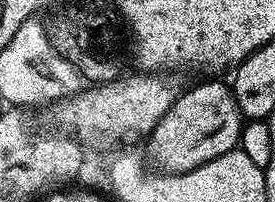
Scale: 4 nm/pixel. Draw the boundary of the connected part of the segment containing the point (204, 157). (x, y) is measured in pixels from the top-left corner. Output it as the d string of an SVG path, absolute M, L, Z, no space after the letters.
M204 82L201 86L192 86L185 89L174 100L170 112L158 120L158 124L146 139L146 147L152 152L153 158L160 166L161 171L170 174L181 174L190 172L199 166L206 166L209 162L214 162L218 156L226 152L237 149L240 144L240 132L244 129L246 119L238 108L236 97L232 94L231 85L220 82Z

